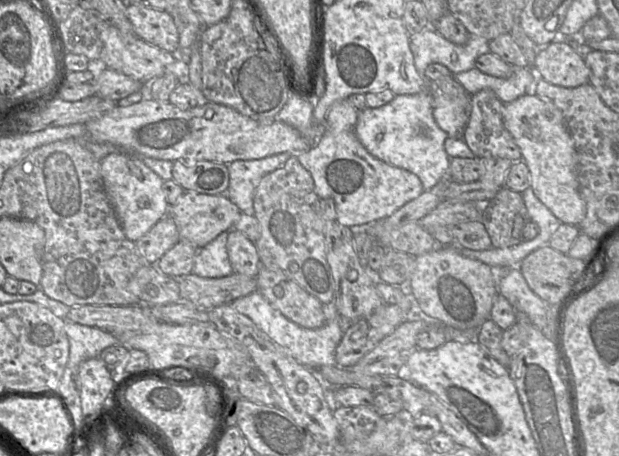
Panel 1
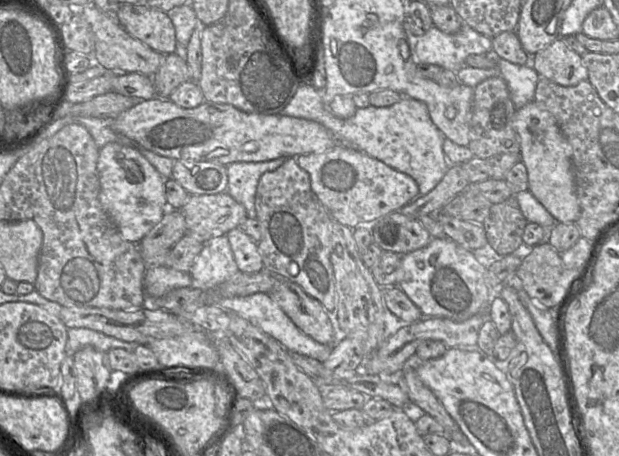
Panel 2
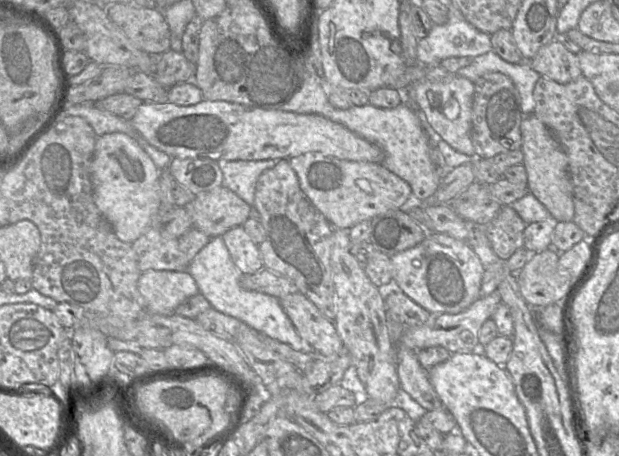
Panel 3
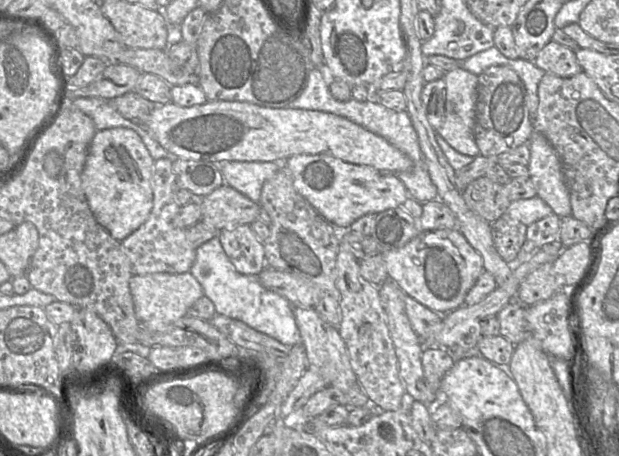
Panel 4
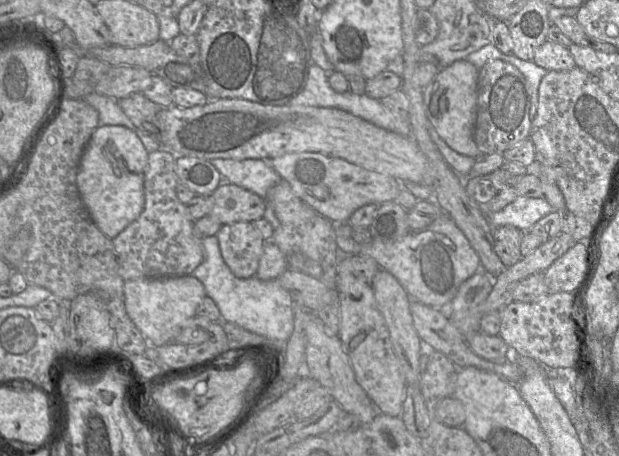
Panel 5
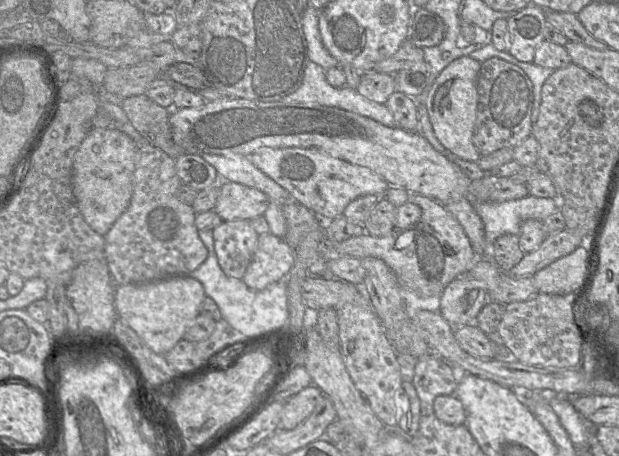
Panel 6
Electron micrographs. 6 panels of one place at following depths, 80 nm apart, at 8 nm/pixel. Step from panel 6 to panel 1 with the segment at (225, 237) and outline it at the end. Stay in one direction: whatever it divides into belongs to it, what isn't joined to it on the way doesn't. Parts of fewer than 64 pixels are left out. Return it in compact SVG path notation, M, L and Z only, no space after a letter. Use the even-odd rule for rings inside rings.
M232 228L228 232L226 247L234 273L257 276L261 261L255 242L239 230Z

